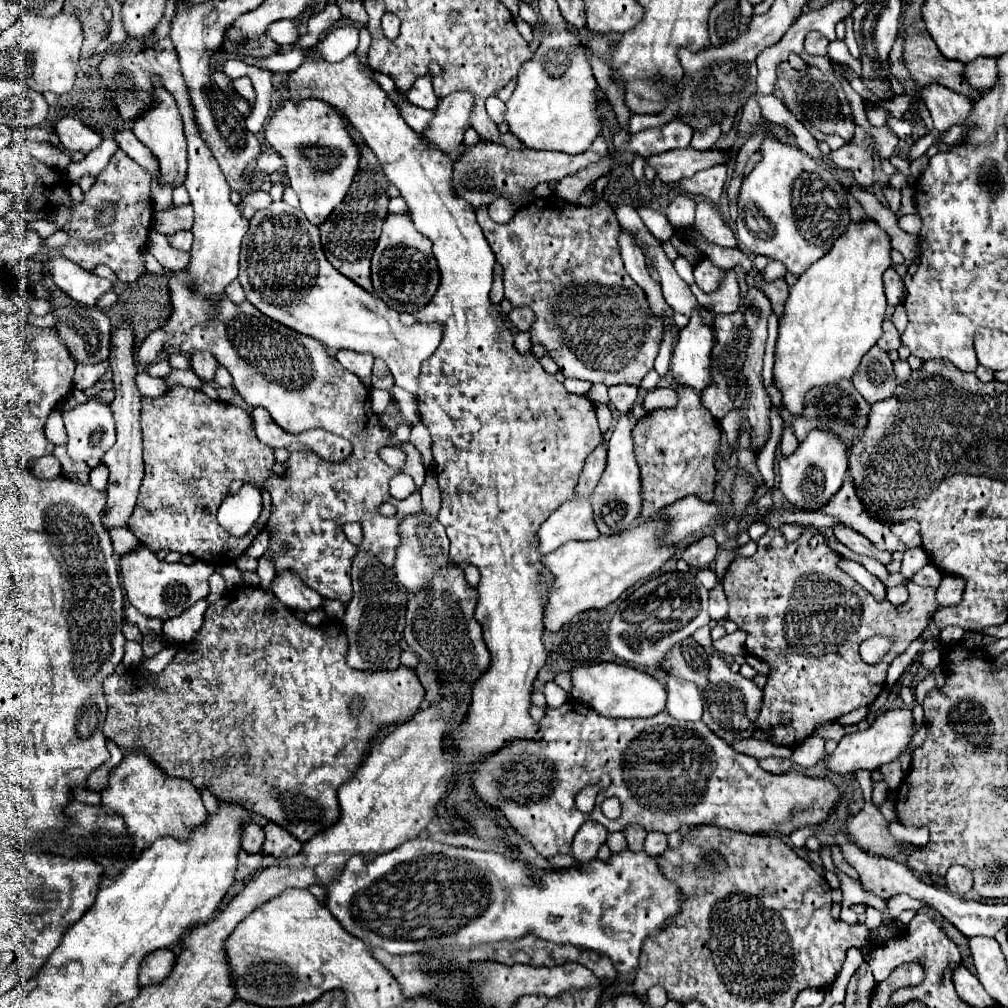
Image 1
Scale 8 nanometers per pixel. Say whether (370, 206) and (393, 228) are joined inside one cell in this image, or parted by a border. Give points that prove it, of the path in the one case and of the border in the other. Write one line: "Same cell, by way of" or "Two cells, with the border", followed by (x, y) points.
Two cells, with the border (372, 292), (370, 269), (372, 255), (379, 241), (388, 213)

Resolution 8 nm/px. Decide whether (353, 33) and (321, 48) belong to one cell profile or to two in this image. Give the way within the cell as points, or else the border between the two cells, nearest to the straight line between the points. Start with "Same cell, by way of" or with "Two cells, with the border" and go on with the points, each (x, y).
Same cell, by way of (337, 45)

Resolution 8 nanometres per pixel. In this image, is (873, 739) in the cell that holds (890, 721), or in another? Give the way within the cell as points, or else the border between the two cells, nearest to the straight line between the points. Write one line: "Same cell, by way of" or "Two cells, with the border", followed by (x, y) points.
Same cell, by way of (875, 747), (871, 740)

